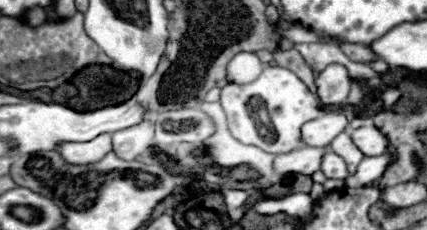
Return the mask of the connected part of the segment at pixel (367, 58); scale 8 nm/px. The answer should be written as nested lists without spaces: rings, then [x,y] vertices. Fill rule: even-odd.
[[[343,42],[341,44],[341,50],[353,60],[353,62],[361,62],[361,64],[371,64],[377,60],[377,54],[367,48],[367,46],[361,46],[361,44],[347,44]]]

